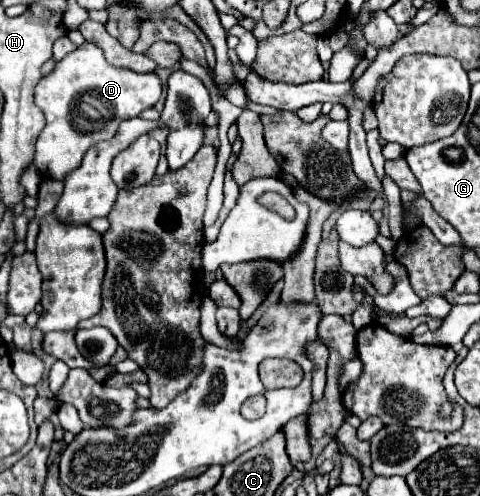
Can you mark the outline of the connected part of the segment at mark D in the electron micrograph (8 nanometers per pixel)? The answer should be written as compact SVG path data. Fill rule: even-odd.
M84 42L64 60L56 62L54 70L42 76L36 86L36 106L46 116L46 126L38 134L34 148L36 168L44 178L64 180L70 170L80 166L90 146L110 140L116 134L118 126L108 126L110 120L136 118L142 110L152 108L160 96L162 82L154 72L140 74L130 68L110 66L96 44Z

